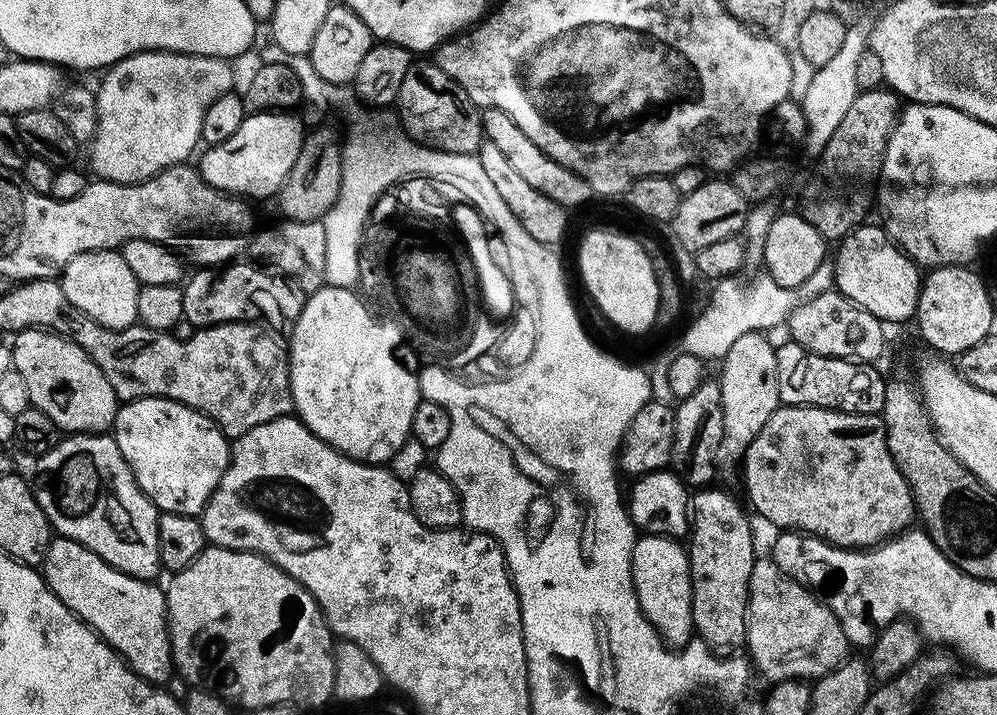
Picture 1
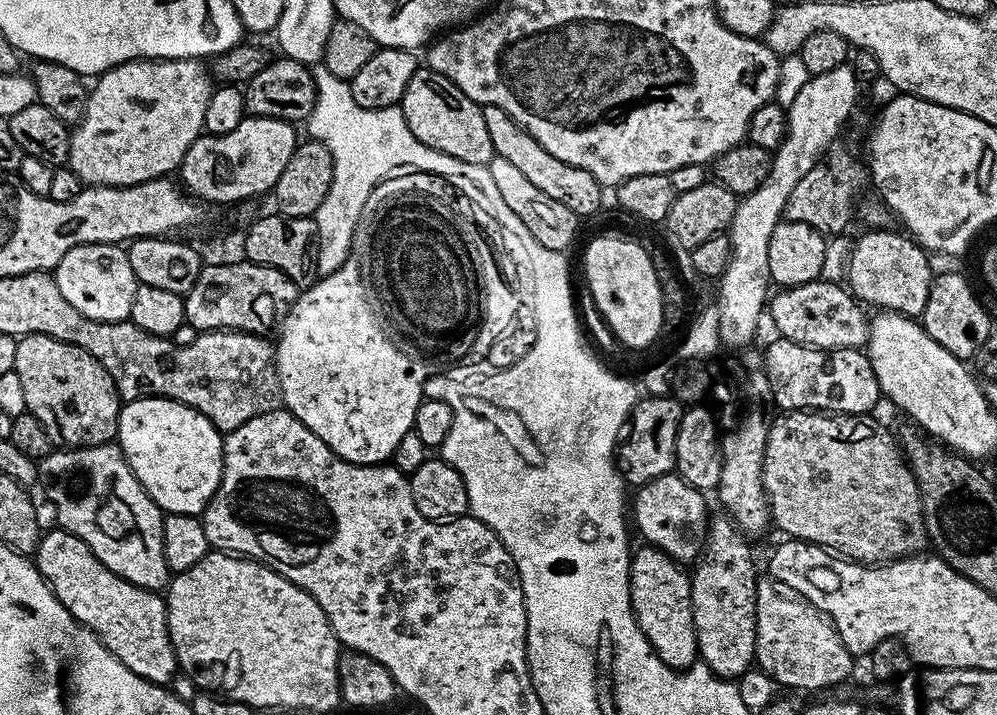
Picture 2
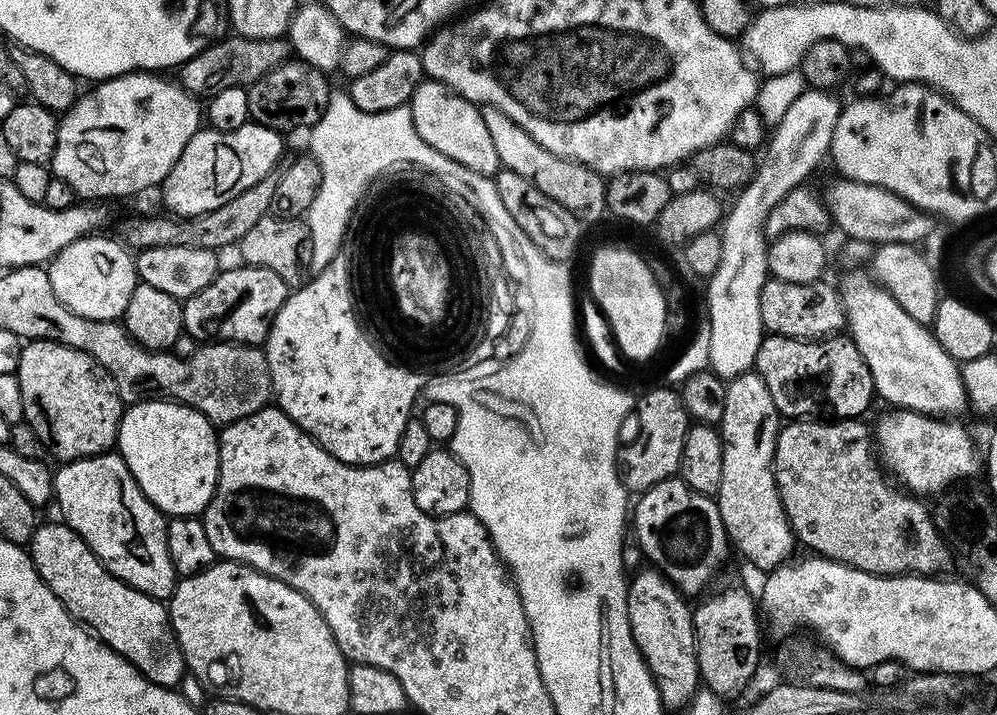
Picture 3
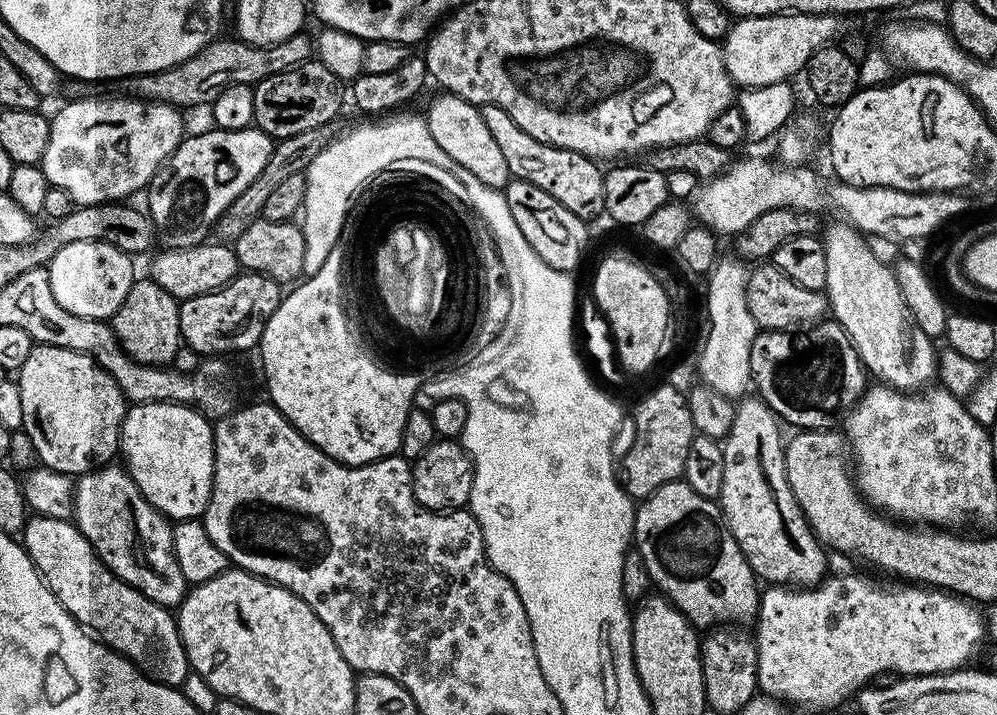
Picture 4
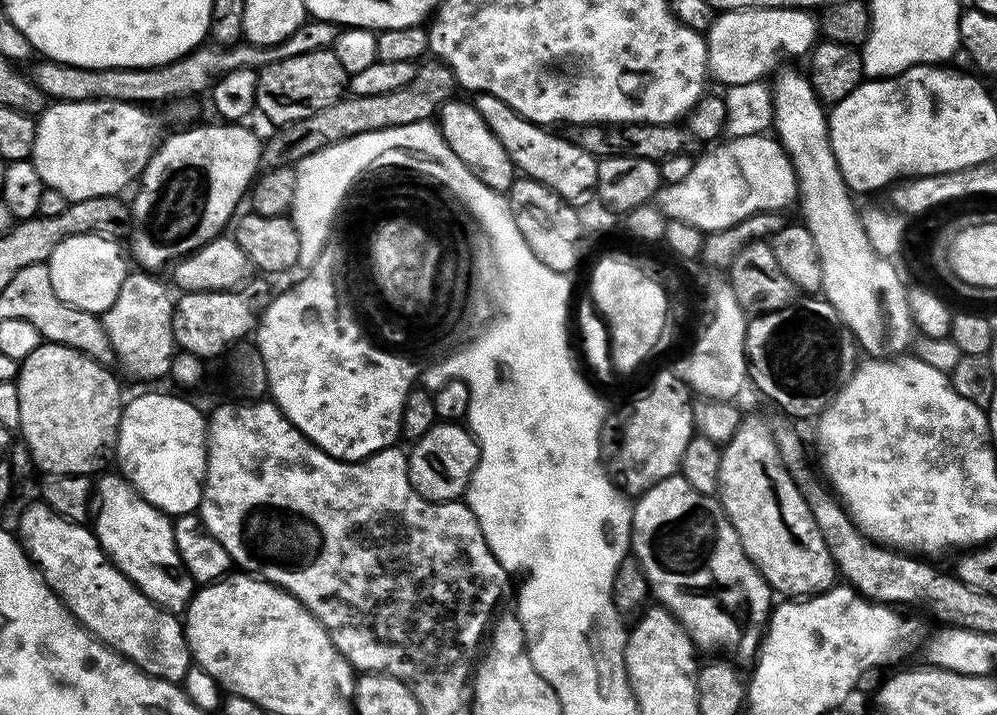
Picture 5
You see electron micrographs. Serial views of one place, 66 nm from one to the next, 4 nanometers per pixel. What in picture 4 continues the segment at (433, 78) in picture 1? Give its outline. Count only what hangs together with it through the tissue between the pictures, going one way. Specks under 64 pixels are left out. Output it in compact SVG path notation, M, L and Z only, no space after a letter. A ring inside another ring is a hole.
M440 94L436 101L428 108L426 121L434 142L442 148L458 164L465 168L470 174L494 189L503 190L507 188L510 179L508 170L508 156L502 145L496 141L494 133L488 129L484 116L479 107L451 94Z

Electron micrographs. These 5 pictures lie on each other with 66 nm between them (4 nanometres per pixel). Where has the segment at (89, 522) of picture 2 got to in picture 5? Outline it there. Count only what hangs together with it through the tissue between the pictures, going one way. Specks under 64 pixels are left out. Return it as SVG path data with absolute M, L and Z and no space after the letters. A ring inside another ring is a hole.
M101 475L94 484L94 531L97 542L116 569L138 591L146 594L146 598L150 598L166 612L183 613L192 601L194 581L177 567L180 555L174 542L173 521L153 504L147 504L123 475L108 475Z

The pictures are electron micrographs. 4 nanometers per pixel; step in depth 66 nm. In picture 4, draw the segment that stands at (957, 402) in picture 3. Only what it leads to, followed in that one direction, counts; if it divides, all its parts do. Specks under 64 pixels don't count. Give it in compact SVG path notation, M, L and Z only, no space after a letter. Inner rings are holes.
M832 222L828 229L822 232L822 241L826 262L826 282L823 291L826 293L828 306L835 323L850 338L860 356L861 362L869 373L877 376L881 385L901 390L920 390L931 385L937 379L937 349L932 349L933 341L926 333L914 333L914 324L909 311L900 296L899 284L895 271L889 265L883 264L868 249L867 239L852 225L845 222Z

